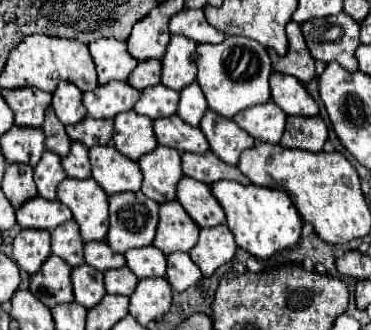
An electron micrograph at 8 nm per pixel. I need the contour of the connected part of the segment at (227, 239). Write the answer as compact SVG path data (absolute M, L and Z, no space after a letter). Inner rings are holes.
M227 224L201 228L201 236L195 248L191 248L191 260L201 268L203 276L211 276L219 266L227 264L235 256L237 244L233 240L231 230Z

